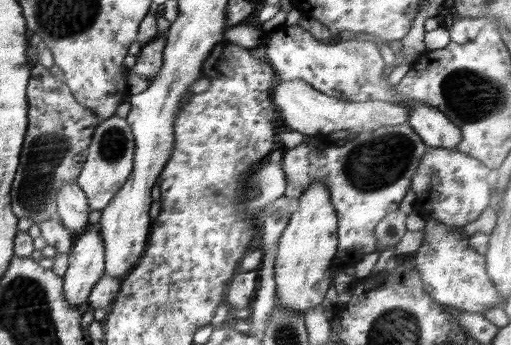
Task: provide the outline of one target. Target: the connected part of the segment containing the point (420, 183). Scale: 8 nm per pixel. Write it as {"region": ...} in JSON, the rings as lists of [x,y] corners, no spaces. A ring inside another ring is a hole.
{"region":[[[433,148],[423,154],[414,176],[412,190],[417,195],[413,210],[423,219],[438,219],[447,227],[464,227],[473,222],[489,204],[491,186],[483,182],[491,172],[475,157],[451,148]]]}

